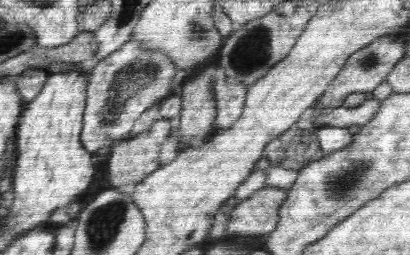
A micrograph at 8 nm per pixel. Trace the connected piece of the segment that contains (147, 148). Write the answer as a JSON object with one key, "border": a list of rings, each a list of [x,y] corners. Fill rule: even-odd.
{"border":[[[159,118],[147,131],[129,139],[121,139],[108,152],[108,176],[110,185],[120,187],[126,183],[143,181],[147,175],[159,169],[159,153],[171,133],[171,121]]]}

